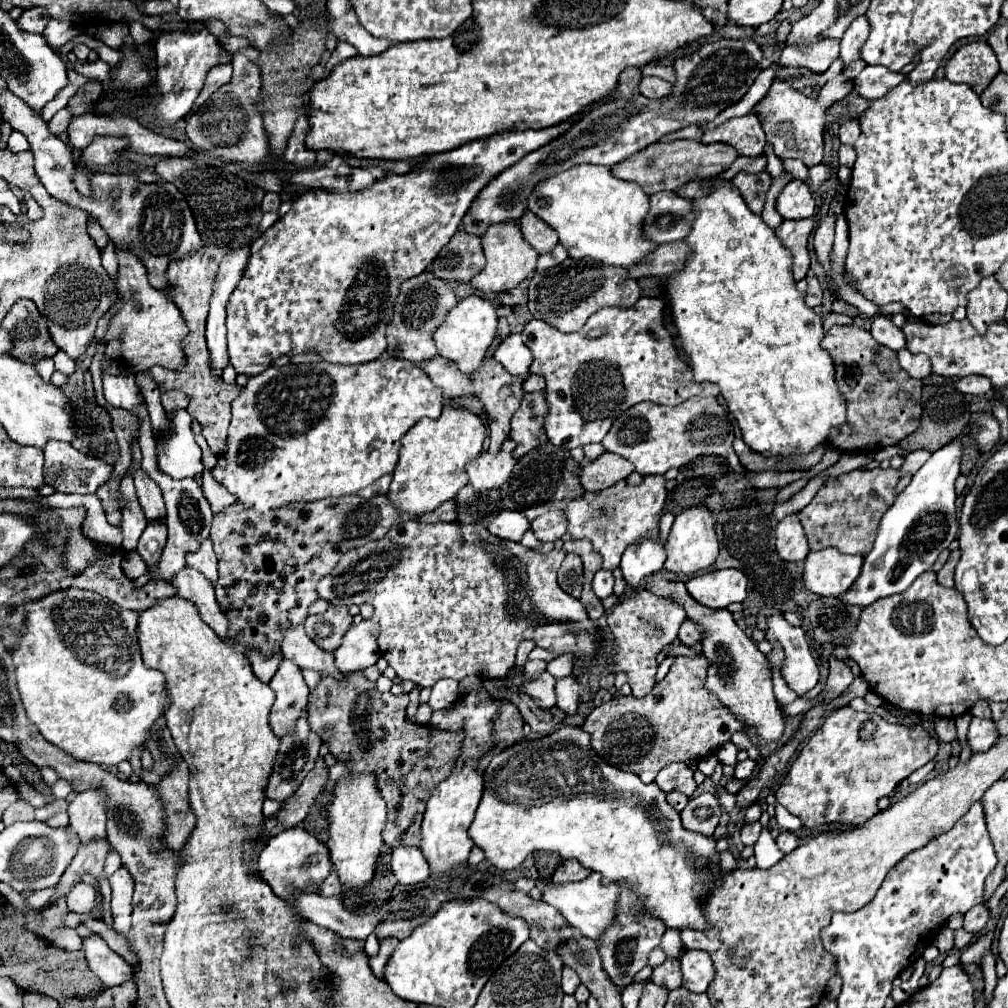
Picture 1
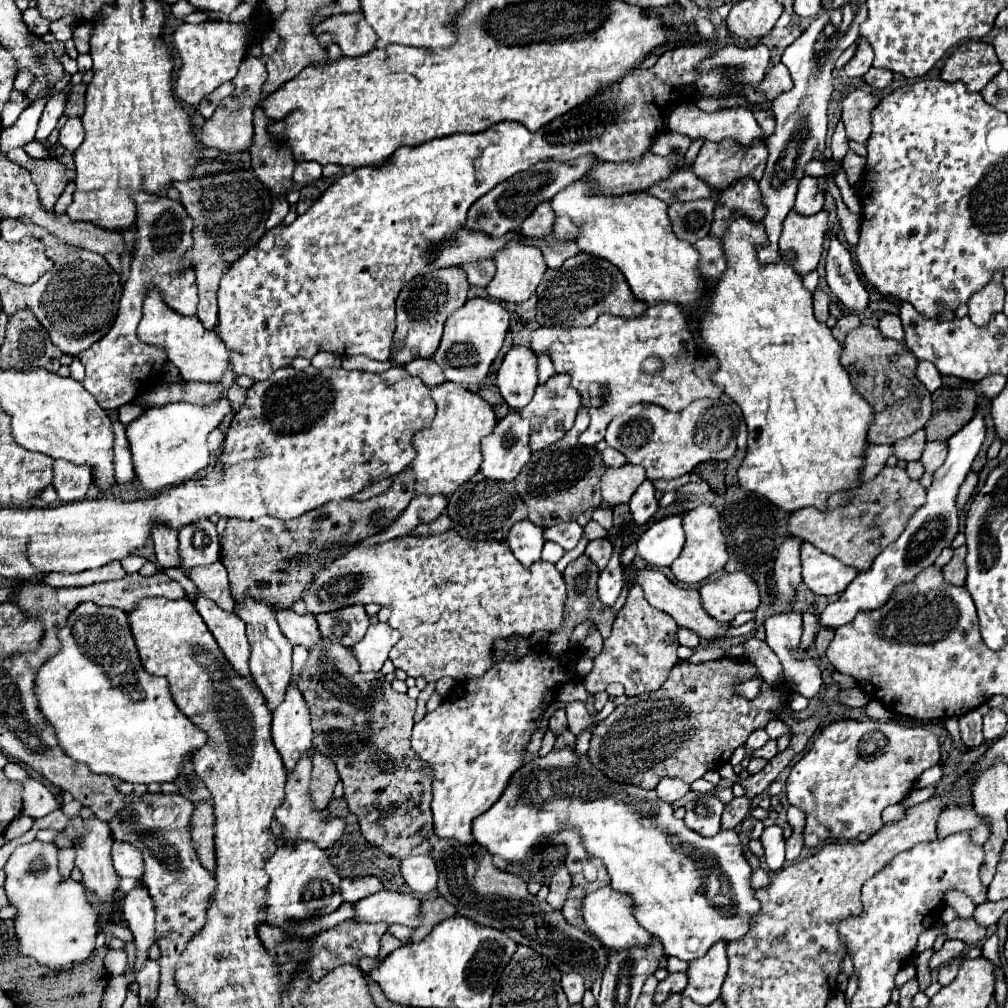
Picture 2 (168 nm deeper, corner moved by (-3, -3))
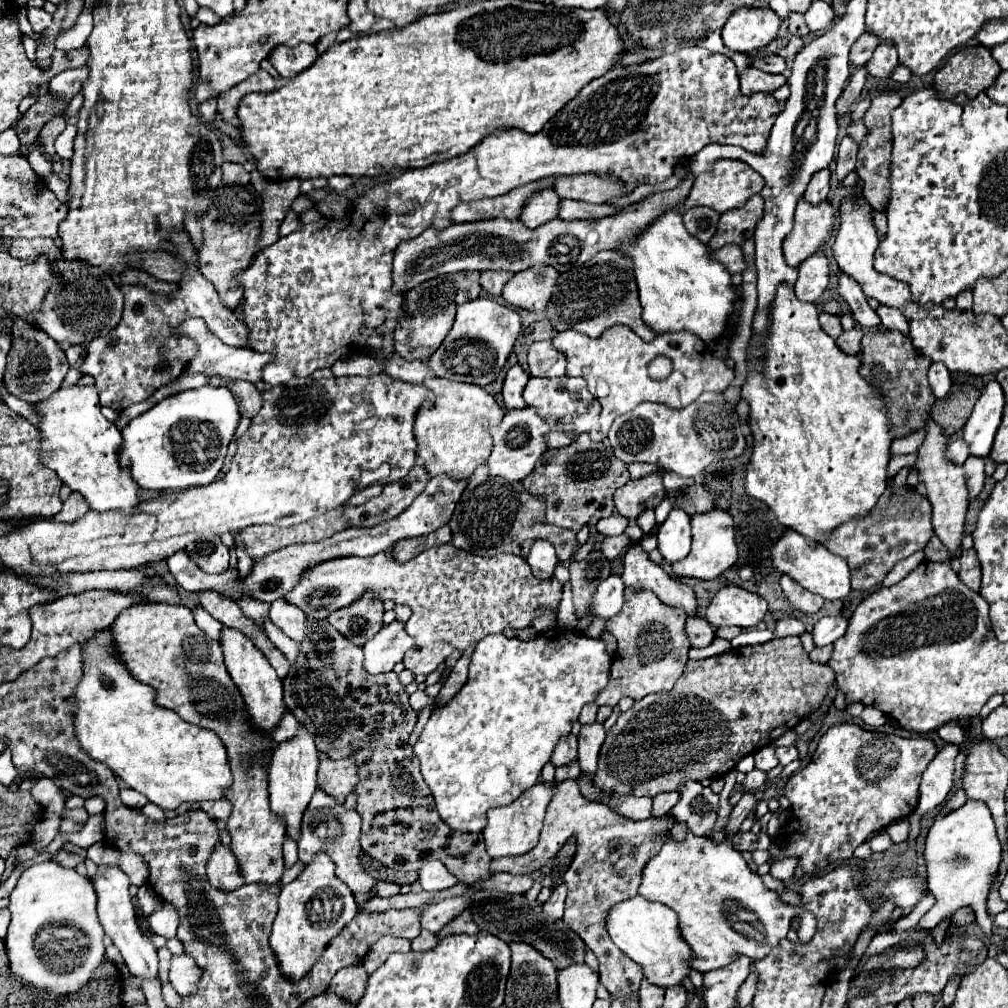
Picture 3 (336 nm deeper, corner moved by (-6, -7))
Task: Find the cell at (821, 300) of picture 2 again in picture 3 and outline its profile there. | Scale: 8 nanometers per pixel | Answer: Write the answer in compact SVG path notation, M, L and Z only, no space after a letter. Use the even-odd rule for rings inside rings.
M820 313L820 325L822 325L822 329L824 329L830 337L834 337L834 339L842 333L842 325L840 325L840 317L838 317L838 315Z

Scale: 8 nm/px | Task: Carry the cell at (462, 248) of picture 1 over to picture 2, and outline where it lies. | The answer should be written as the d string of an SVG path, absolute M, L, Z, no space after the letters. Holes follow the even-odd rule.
M479 259L473 263L463 263L461 269L467 273L469 285L475 285L475 287L487 287L487 283L495 275L495 263L491 259Z

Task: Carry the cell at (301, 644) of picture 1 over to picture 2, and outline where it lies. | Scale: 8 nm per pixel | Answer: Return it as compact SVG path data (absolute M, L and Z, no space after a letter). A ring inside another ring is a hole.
M277 611L275 615L281 627L281 633L291 641L291 645L303 645L309 649L321 643L321 635L319 635L315 617L311 613L297 615L295 611Z

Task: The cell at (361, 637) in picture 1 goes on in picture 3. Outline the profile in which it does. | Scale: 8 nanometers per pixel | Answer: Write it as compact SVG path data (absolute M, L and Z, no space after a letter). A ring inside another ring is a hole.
M394 621L384 625L366 645L364 645L364 667L368 673L388 673L398 661L402 661L404 651L414 645L414 639L406 635L404 623Z

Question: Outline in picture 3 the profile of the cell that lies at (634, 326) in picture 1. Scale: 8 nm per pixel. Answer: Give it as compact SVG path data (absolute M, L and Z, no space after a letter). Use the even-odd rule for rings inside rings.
M616 325L596 339L578 331L562 331L552 339L552 343L568 357L566 375L584 377L588 381L590 393L602 405L598 429L590 431L594 441L606 439L612 421L618 415L632 411L642 401L654 401L682 409L696 401L704 391L722 393L734 379L734 369L730 369L720 357L714 357L696 335L686 331L656 335L652 343L644 343L630 327ZM656 355L664 355L672 361L672 373L662 381L654 381L648 375L648 363Z

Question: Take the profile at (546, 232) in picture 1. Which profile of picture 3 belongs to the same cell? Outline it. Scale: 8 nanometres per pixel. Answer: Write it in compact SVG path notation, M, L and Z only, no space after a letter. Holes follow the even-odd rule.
M544 189L540 191L540 195L532 195L532 199L528 199L520 215L520 221L530 229L534 229L542 223L548 223L550 219L556 219L558 205L560 197L554 193L554 189Z

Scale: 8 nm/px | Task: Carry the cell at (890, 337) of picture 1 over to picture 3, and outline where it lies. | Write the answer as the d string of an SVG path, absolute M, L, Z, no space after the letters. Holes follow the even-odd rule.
M880 305L876 309L876 313L878 313L878 317L880 317L880 321L882 321L882 325L886 329L896 329L896 331L900 331L904 335L908 333L908 321L906 321L906 317L900 311L896 311L894 307Z

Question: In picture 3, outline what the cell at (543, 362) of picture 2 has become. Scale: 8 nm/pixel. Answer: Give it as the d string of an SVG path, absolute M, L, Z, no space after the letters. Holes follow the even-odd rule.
M536 341L528 349L528 367L532 377L562 377L566 375L564 353L552 347L552 341Z

